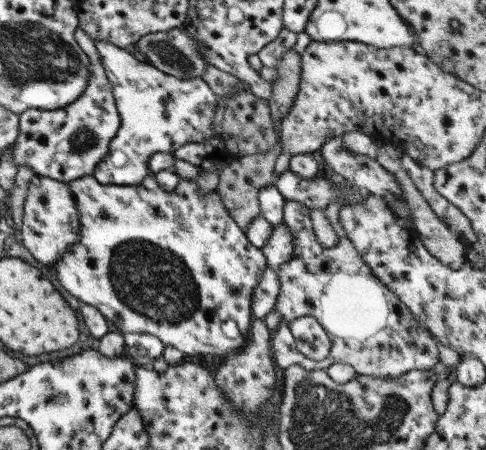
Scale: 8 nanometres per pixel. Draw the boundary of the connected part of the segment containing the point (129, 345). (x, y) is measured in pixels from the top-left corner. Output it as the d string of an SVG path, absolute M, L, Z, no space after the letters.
M124 333L124 346L126 357L136 365L148 368L165 349L164 343L150 333Z

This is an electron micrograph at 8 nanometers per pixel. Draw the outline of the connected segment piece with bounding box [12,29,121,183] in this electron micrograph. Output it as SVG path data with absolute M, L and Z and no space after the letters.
M76 29L75 40L91 61L86 90L68 106L56 110L28 109L20 113L21 132L12 145L12 157L16 166L28 165L36 176L50 177L67 183L93 174L98 161L108 152L112 137L121 127L112 84L99 62L94 41L84 33L84 29Z

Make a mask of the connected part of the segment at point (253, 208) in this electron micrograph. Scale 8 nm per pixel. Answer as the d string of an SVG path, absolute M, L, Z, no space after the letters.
M277 140L272 149L254 155L241 155L228 165L224 165L220 171L220 182L216 191L218 191L226 211L244 232L246 232L246 227L250 226L250 221L260 215L258 192L260 192L260 188L272 185L274 182L274 163L280 154L282 154L282 143Z

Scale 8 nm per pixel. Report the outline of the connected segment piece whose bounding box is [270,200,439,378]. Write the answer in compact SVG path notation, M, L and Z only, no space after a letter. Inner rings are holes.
M287 200L284 204L284 222L294 236L294 251L292 251L292 259L282 264L277 270L278 276L280 276L280 293L278 293L278 298L274 303L273 311L278 312L282 317L280 317L280 325L270 340L274 363L278 369L300 365L306 370L314 370L327 369L334 362L342 362L350 364L356 370L356 375L376 378L398 377L414 369L432 370L439 361L439 348L436 339L430 335L430 331L420 321L414 319L408 305L404 304L394 292L382 284L382 281L374 276L372 269L362 261L352 239L346 235L344 226L340 223L342 207L342 201L334 201L326 207L326 217L330 219L334 231L338 233L338 244L324 247L316 239L312 219L310 219L311 209L294 200ZM303 316L316 318L330 339L329 355L321 361L312 360L294 349L294 339L292 339L289 323L291 320Z

